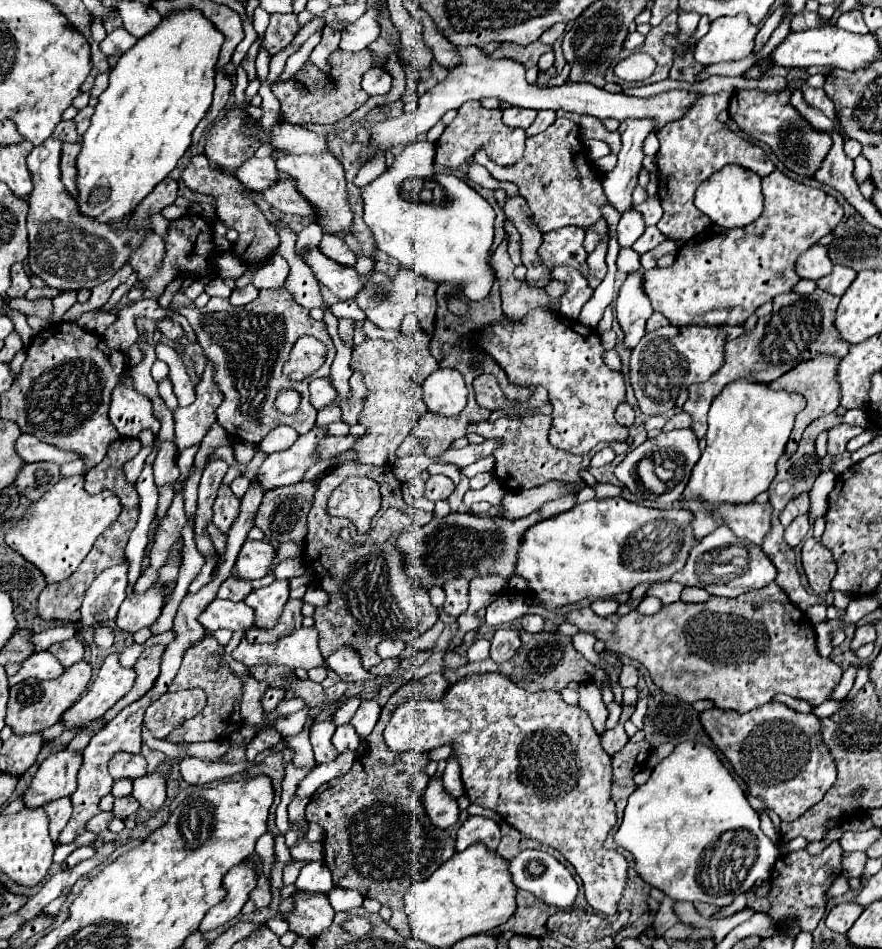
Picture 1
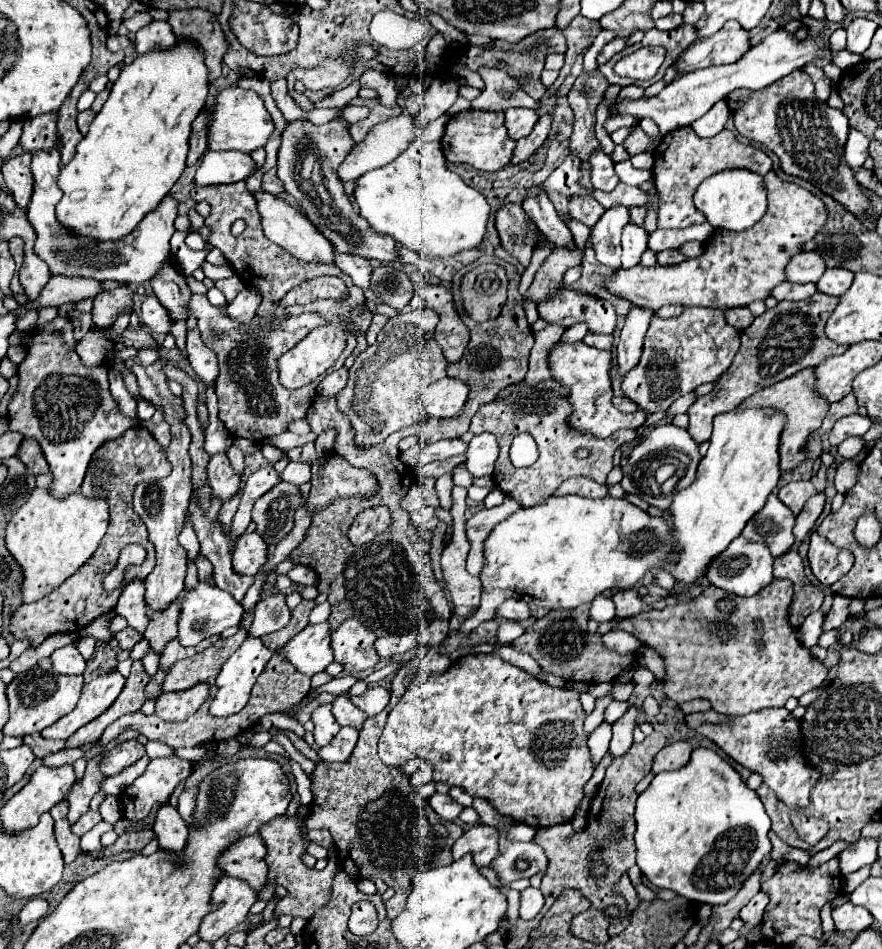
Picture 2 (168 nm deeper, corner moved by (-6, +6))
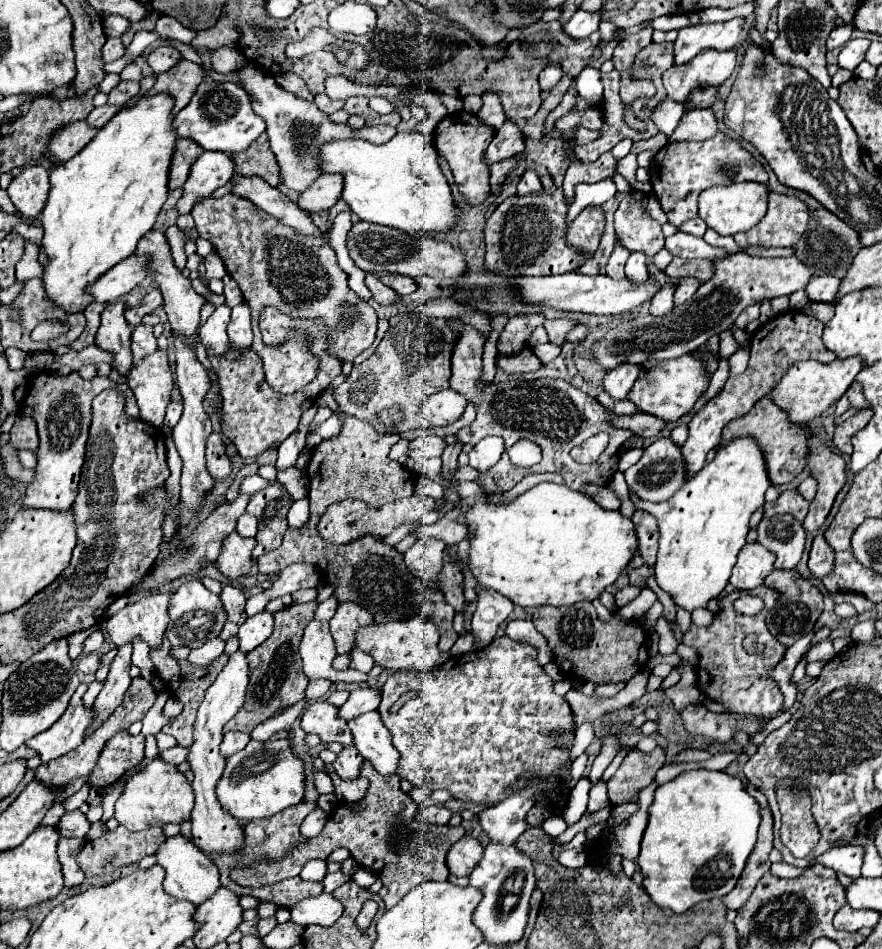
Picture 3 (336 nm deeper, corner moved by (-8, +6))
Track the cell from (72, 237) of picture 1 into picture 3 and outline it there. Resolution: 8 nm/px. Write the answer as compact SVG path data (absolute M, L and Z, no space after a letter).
M151 230L147 236L143 236L143 240L139 242L137 246L137 254L151 254L153 262L151 262L151 274L153 280L157 282L161 294L163 294L163 300L165 300L165 314L167 314L167 320L171 324L171 332L177 334L177 336L185 336L189 340L189 344L193 344L193 348L197 348L197 328L199 328L199 312L203 308L203 298L191 288L191 280L185 278L173 264L173 258L171 258L171 248L167 244L167 238L163 232L159 230Z

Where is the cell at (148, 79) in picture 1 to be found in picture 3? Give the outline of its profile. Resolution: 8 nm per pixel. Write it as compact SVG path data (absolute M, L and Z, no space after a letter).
M157 94L157 96L151 96L151 98L141 96L139 102L137 102L137 106L127 108L127 110L121 108L119 114L115 114L115 118L113 118L107 126L103 126L103 128L99 130L99 134L97 134L75 158L67 160L61 168L57 166L57 168L51 172L49 198L47 198L47 204L45 204L45 208L43 208L41 216L39 216L39 220L41 220L43 230L45 230L43 240L41 240L41 246L43 246L45 256L47 256L47 260L45 260L45 264L43 264L43 276L41 276L41 280L43 280L43 286L45 286L47 298L55 304L55 308L61 308L61 310L67 312L67 314L85 312L85 308L93 302L93 296L91 296L89 292L85 292L85 288L87 288L89 284L93 284L101 274L105 274L107 268L113 268L115 264L119 264L121 260L125 260L127 256L131 256L131 254L137 250L139 240L153 228L155 218L157 218L157 214L159 214L159 210L161 210L161 206L163 206L163 202L167 200L167 194L169 194L169 190L167 190L169 166L171 166L171 154L173 154L173 150L175 150L175 140L177 140L177 136L175 136L175 132L173 132L173 128L171 128L171 120L173 120L171 108L173 108L173 100L171 100L167 94Z

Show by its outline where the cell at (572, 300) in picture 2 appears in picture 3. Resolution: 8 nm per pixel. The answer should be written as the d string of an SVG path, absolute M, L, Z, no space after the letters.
M547 320L545 322L545 330L549 334L549 342L555 346L563 346L565 342L565 334L573 328L573 324L569 320Z

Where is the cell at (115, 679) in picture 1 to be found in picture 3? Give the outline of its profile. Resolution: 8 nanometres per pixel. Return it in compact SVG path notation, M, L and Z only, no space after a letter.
M79 684L61 720L57 720L57 724L53 724L53 728L47 732L41 732L33 740L25 742L27 748L37 752L43 764L49 764L51 760L75 750L83 742L85 728L93 722L93 710L85 708L81 702L83 694L83 684Z

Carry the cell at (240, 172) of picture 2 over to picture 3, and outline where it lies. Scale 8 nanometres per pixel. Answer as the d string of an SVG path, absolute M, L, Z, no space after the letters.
M203 152L189 170L183 196L177 202L179 214L189 214L195 198L209 196L213 190L227 184L233 174L233 160L225 152Z

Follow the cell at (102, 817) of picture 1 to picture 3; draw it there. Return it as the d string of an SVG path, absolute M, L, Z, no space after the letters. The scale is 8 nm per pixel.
M75 810L71 814L63 814L59 824L55 826L59 838L67 836L67 838L83 838L87 834L87 830L91 828L91 824L87 822L85 814L81 810Z

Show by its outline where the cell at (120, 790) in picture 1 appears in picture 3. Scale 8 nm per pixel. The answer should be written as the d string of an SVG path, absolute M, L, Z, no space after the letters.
M85 784L79 792L75 792L73 796L69 796L69 798L65 800L65 812L77 810L77 808L87 800L87 794L89 794L89 784Z

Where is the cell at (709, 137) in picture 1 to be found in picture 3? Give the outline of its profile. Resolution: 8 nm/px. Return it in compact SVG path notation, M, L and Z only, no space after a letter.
M721 132L703 142L669 142L655 156L649 172L653 194L661 202L661 208L673 226L681 226L697 216L697 198L711 186L727 186L733 180L767 184L765 168L745 148L741 148L739 142L723 136Z

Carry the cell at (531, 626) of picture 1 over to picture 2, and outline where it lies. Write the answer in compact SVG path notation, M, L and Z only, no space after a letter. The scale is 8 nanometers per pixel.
M505 600L499 608L497 608L497 616L515 620L515 622L525 622L531 618L531 610L523 600Z

